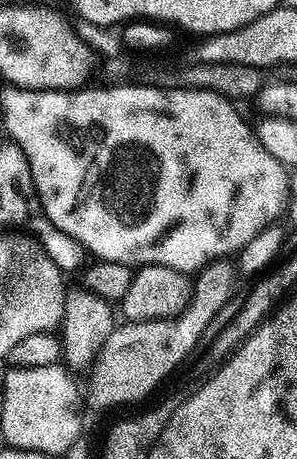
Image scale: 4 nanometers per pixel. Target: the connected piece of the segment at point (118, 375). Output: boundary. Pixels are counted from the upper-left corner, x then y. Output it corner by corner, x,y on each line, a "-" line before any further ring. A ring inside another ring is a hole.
219,259
217,261
212,261
209,265
206,265
202,269
198,270
196,276
193,278
192,288
190,290
190,302
186,304
186,309
183,313
178,313
174,317
169,317
167,321
135,321
133,323
119,324
115,329
113,329
113,331
111,331
108,335
108,339
104,343
104,347
98,354
96,354
96,356
94,356
93,362
89,366
88,374
90,373
90,378
87,379
86,385
84,381
85,404
89,406
89,408
91,405
94,409
110,409
113,405
130,405
133,401
138,401
141,397
148,396
149,393
152,392
153,389
156,388
157,385
160,384
161,381
164,380
165,377
168,376
169,373
172,372
173,369
176,368
177,365
180,364
190,352
195,352
195,350
198,349
198,340
200,339
200,335
203,335
205,327
212,321
213,318
215,318
216,313
220,307
223,307
224,303
228,301
230,295
235,292
236,286
234,286
234,277
236,278
236,269
229,260

